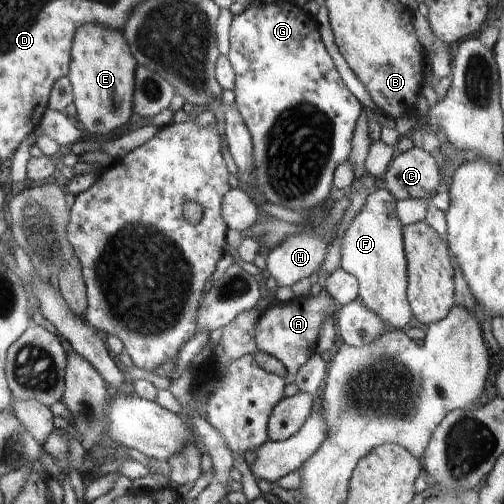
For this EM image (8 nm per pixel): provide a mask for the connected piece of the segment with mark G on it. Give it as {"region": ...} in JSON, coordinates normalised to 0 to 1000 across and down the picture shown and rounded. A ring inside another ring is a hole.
{"region":[[[522,8],[518,12],[496,10],[482,26],[468,30],[458,60],[458,99],[456,119],[460,119],[468,147],[468,214],[476,216],[476,230],[484,238],[484,246],[496,260],[496,274],[502,286],[502,321],[504,321],[504,357],[508,357],[508,373],[520,381],[520,389],[530,401],[575,413],[575,417],[611,417],[611,413],[627,413],[631,405],[639,405],[651,389],[655,389],[655,373],[659,373],[659,353],[663,349],[663,333],[687,321],[694,306],[698,290],[698,274],[708,248],[708,238],[718,226],[718,210],[706,198],[706,190],[698,183],[690,183],[690,175],[683,171],[675,147],[663,135],[659,115],[651,111],[635,67],[627,60],[627,44],[623,32],[595,24],[591,12],[579,12],[571,20],[563,20],[563,12],[556,8]]]}

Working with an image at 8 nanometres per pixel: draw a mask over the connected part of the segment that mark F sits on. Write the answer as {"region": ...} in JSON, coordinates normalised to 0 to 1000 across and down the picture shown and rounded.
{"region":[[[756,365],[730,383],[722,413],[698,433],[675,484],[675,532],[710,556],[718,603],[750,623],[770,653],[802,651],[813,631],[806,591],[806,512],[802,512],[800,448],[786,433],[786,391]]]}

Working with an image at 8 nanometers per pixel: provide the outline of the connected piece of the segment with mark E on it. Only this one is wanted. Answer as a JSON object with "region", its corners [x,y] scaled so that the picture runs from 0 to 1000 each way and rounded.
{"region":[[[167,48],[147,79],[139,155],[149,179],[157,238],[185,268],[230,262],[266,230],[276,123],[244,60],[206,48]]]}

